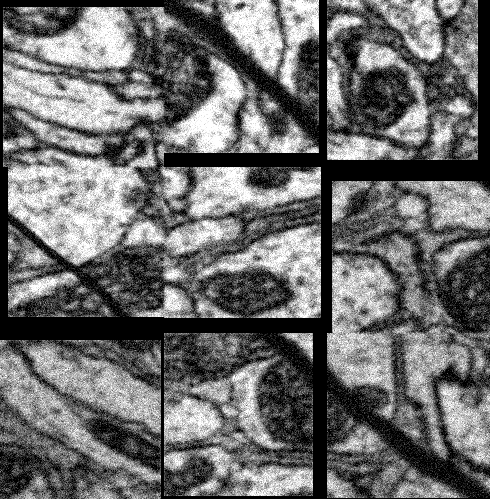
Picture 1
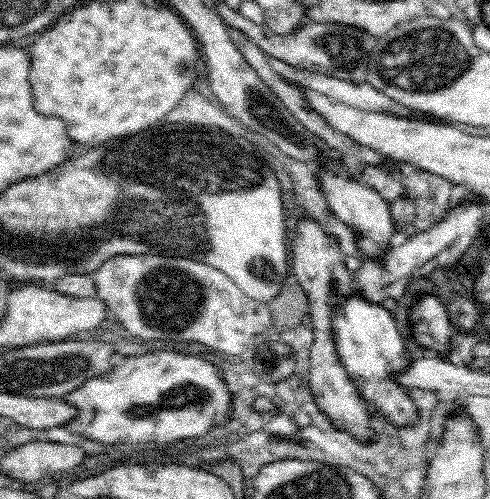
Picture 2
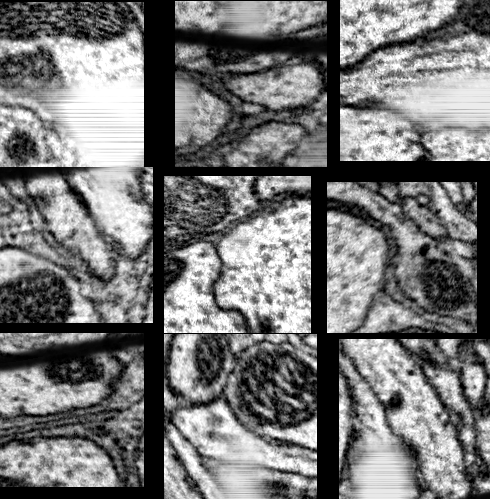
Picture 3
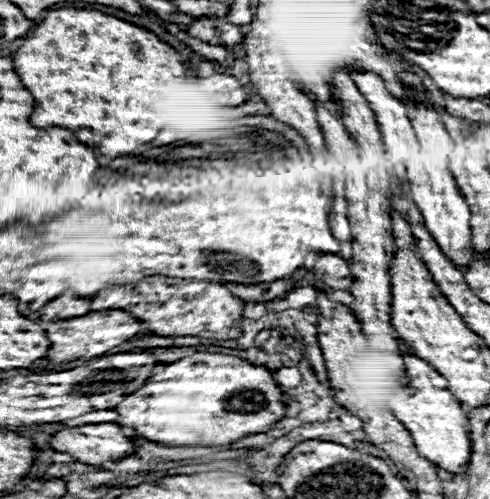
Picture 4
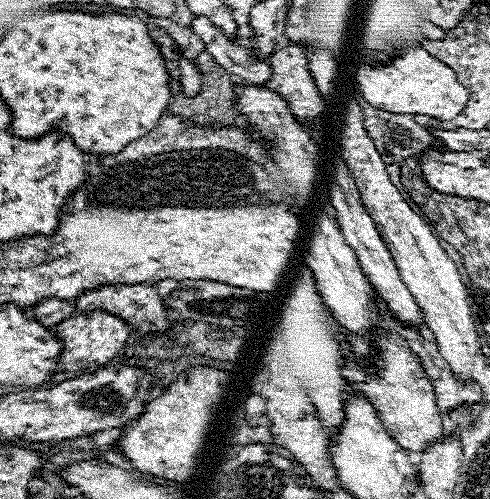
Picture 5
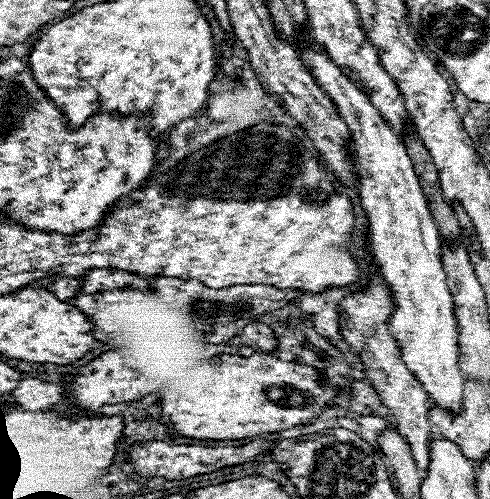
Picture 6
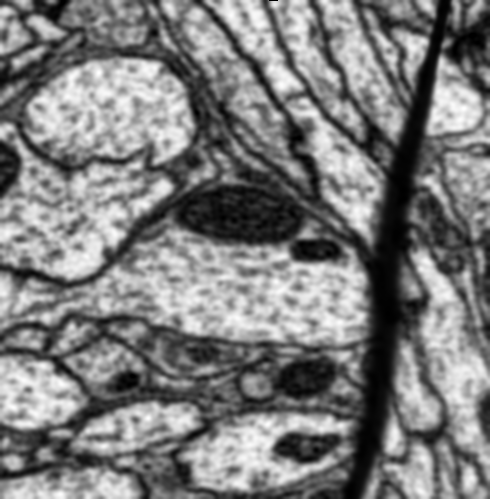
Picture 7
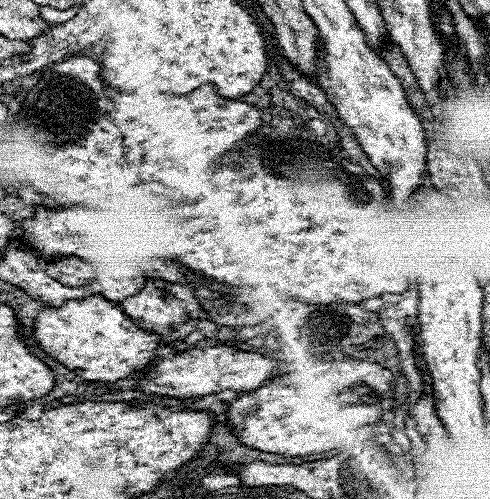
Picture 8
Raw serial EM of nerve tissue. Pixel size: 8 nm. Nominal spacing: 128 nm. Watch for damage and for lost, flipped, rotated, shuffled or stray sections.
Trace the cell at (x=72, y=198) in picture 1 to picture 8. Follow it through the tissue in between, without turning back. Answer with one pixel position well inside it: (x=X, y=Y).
(x=175, y=38)

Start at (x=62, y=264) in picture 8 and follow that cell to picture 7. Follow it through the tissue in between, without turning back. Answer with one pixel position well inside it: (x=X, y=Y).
(x=25, y=338)

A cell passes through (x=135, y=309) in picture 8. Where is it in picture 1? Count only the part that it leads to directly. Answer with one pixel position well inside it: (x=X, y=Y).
(x=171, y=417)

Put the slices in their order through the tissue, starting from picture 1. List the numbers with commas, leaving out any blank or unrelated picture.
1, 2, 3, 4, 5, 6, 7, 8

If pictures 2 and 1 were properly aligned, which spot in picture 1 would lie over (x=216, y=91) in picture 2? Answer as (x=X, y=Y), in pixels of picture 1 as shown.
(x=1, y=402)

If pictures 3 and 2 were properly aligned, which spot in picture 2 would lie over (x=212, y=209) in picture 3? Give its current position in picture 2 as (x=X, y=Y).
(x=35, y=2)

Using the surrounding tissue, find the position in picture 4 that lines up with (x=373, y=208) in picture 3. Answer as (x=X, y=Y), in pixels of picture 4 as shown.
(x=156, y=31)

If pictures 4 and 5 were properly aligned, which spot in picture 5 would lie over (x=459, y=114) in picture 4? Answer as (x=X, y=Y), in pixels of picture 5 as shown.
(x=374, y=118)

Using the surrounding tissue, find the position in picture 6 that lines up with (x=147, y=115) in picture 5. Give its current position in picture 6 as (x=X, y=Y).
(x=184, y=99)

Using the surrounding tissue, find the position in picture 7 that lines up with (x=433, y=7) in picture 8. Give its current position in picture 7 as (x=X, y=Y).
(x=373, y=50)

